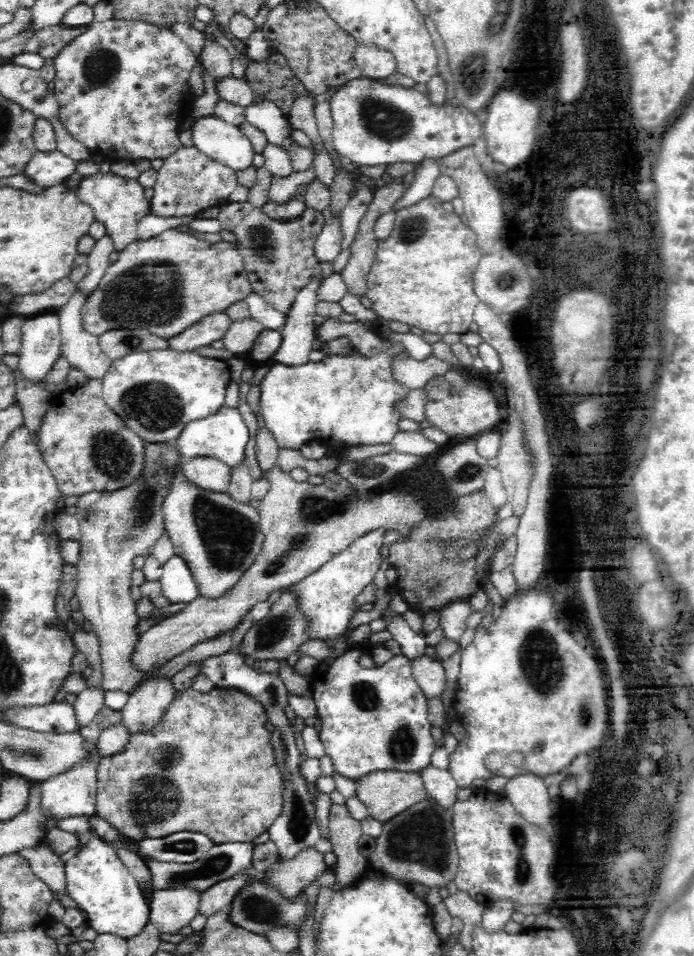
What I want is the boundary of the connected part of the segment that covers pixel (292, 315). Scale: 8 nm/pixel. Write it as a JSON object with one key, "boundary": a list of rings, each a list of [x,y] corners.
{"boundary":[[[320,273],[294,296],[285,325],[280,330],[282,340],[279,349],[272,360],[285,365],[298,365],[309,361],[312,352],[312,342],[316,336],[317,327],[314,316],[318,304],[317,290],[324,277]]]}

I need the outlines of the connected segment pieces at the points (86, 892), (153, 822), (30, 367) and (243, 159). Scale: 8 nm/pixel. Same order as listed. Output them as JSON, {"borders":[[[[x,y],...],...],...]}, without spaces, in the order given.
{"borders":[[[[88,816],[58,818],[52,826],[75,834],[81,851],[65,863],[65,879],[68,896],[86,912],[87,926],[98,934],[114,934],[122,938],[137,936],[149,920],[149,903],[144,890],[138,887],[136,879],[129,873],[120,857],[110,845],[94,836],[89,827]]],[[[212,688],[208,694],[195,692],[188,689],[174,694],[173,702],[168,710],[162,715],[160,722],[155,724],[146,734],[132,734],[129,736],[128,745],[122,753],[106,756],[100,759],[97,766],[97,795],[95,798],[95,813],[110,822],[120,833],[135,841],[144,840],[146,838],[166,838],[169,834],[182,831],[204,832],[210,837],[212,843],[216,845],[225,842],[251,842],[264,834],[270,828],[273,820],[280,816],[282,810],[282,775],[278,765],[274,748],[271,746],[270,731],[264,726],[268,722],[264,707],[252,699],[246,692],[238,688]]],[[[55,312],[26,318],[21,326],[19,365],[14,371],[22,380],[41,384],[61,356],[61,328]]],[[[202,116],[193,122],[192,143],[199,152],[235,173],[252,167],[255,153],[250,140],[217,116]]]]}

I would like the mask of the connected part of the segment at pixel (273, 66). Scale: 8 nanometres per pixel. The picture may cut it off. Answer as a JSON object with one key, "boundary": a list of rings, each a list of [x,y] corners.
{"boundary":[[[272,50],[267,61],[250,61],[245,66],[243,78],[254,93],[253,102],[274,102],[287,117],[294,100],[308,94],[286,62],[286,57]]]}

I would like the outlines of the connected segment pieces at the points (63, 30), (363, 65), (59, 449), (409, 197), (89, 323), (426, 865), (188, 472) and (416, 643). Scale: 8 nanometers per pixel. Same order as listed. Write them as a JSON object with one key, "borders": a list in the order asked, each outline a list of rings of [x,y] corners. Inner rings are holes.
{"borders":[[[[56,24],[50,28],[42,28],[28,38],[24,52],[35,52],[46,58],[54,58],[70,41],[87,29],[87,26],[70,28],[64,24]]],[[[358,43],[354,50],[354,61],[362,69],[362,77],[386,78],[396,72],[394,55],[384,47],[374,43]]],[[[87,379],[78,387],[66,389],[53,398],[37,432],[37,447],[64,497],[79,497],[94,490],[114,492],[119,487],[126,486],[142,471],[145,444],[146,441],[128,428],[105,403],[102,381],[98,379]]],[[[427,159],[415,166],[414,181],[409,185],[410,188],[406,190],[406,194],[392,206],[391,210],[398,211],[406,206],[412,206],[431,194],[435,180],[440,176],[440,160],[442,159]]],[[[169,228],[146,240],[131,242],[114,264],[107,267],[99,286],[92,290],[82,306],[82,328],[94,336],[109,330],[145,328],[156,336],[171,339],[209,314],[226,311],[248,297],[253,288],[238,249],[230,242],[211,244],[194,235]]],[[[421,800],[383,823],[376,848],[368,856],[368,864],[384,874],[393,875],[408,884],[444,888],[455,879],[459,854],[452,827],[453,807],[444,808],[436,801]]],[[[196,457],[185,460],[180,466],[184,477],[207,491],[224,493],[229,488],[231,470],[214,457]]],[[[390,610],[390,614],[391,622],[387,630],[392,634],[392,639],[400,645],[402,656],[405,657],[408,662],[412,662],[412,660],[416,660],[418,656],[422,656],[422,654],[430,651],[424,637],[410,629],[410,627],[406,625],[406,621],[402,619],[402,615],[396,614],[396,612],[392,610]]]]}

